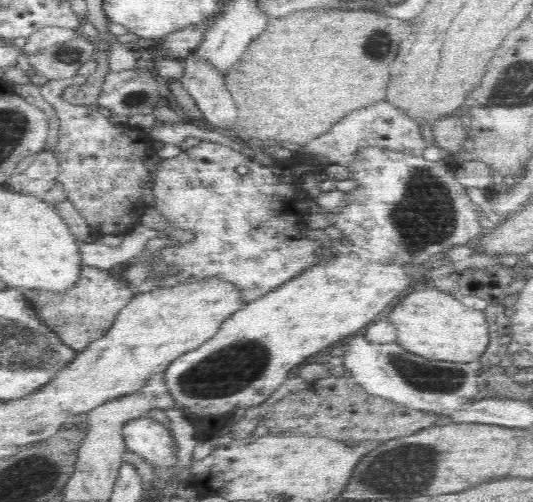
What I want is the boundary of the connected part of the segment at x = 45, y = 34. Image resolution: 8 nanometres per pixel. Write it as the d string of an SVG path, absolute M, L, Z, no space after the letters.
M45 26L37 31L27 38L26 44L20 49L22 54L29 56L29 54L35 54L39 50L45 50L55 45L66 46L77 40L78 35L83 35L77 28L61 28L59 26Z

